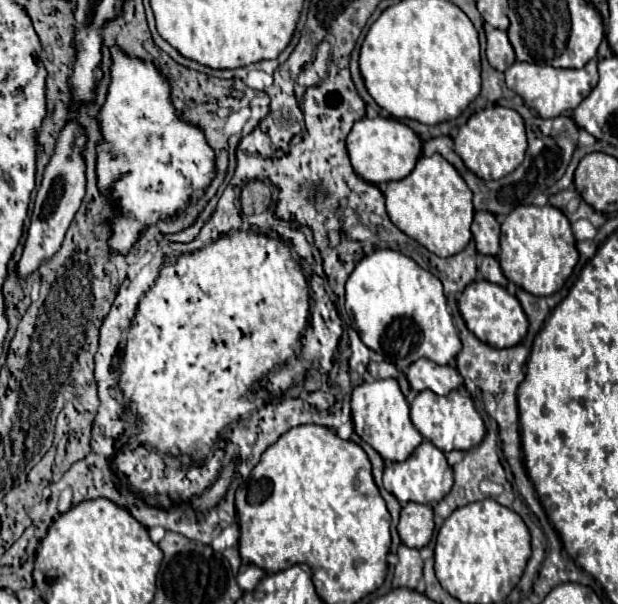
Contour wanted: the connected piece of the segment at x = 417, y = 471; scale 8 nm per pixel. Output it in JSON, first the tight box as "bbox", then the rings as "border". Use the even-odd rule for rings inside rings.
{"bbox":[383,441,453,505],"border":[[[423,441],[407,461],[387,463],[385,475],[383,475],[383,485],[401,503],[415,501],[415,503],[433,505],[433,503],[439,503],[451,491],[451,487],[453,487],[453,471],[449,467],[443,451],[439,451],[431,441]]]}

